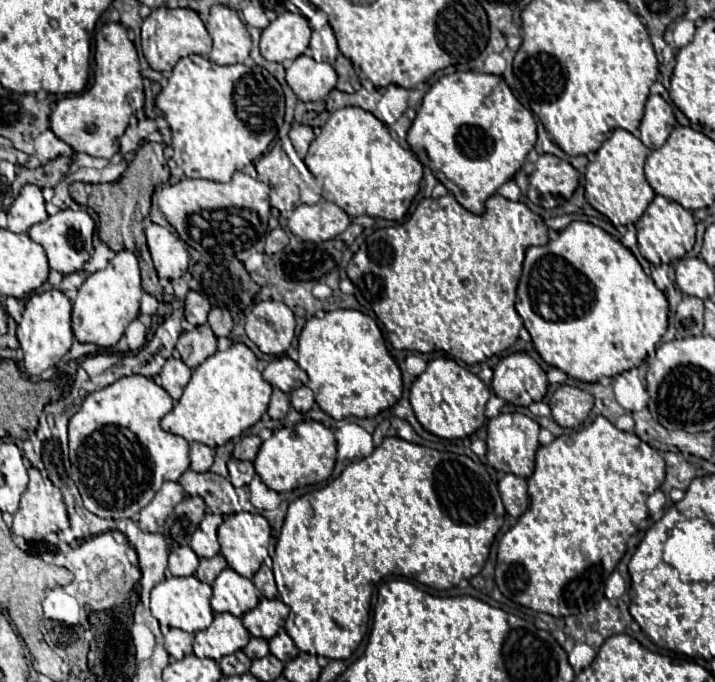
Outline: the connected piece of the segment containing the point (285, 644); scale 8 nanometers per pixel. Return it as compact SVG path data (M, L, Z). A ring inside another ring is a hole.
M278 630L278 634L274 638L270 638L270 652L274 656L278 656L278 660L282 660L284 664L294 660L294 656L298 656L298 648L294 646L294 642L286 634L286 630Z

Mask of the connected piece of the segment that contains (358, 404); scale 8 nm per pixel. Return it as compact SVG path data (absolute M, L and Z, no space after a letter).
M332 310L326 312L322 318L310 318L306 326L302 328L298 336L298 366L306 370L308 374L308 386L314 392L316 404L330 414L334 420L342 420L348 416L356 418L372 418L378 412L394 406L398 398L402 396L402 378L400 378L400 368L396 366L394 358L390 356L382 332L370 316L358 312L358 310Z

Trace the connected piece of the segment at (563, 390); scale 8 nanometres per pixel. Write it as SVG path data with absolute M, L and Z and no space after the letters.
M562 384L552 394L548 406L552 410L552 418L556 420L556 424L564 428L578 428L586 420L588 412L592 410L594 398L592 394L576 386Z

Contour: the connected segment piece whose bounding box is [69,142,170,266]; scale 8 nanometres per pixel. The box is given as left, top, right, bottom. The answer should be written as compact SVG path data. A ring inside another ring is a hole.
M146 142L135 152L134 159L128 164L127 169L121 175L121 177L114 183L94 184L93 185L93 184L88 184L88 183L75 182L70 185L69 192L70 192L72 199L75 202L77 202L79 205L85 206L85 207L90 207L90 208L96 210L96 214L98 214L98 218L100 218L100 228L98 228L98 236L100 236L100 240L102 240L102 242L104 242L104 244L106 244L106 246L110 246L110 250L114 250L114 252L120 252L120 250L126 249L126 250L130 250L132 252L132 250L134 250L134 248L136 248L136 246L138 246L138 248L140 248L140 250L142 250L142 252L144 252L144 254L146 254L146 256L148 256L148 258L150 258L150 262L152 262L152 266L153 266L153 261L152 261L152 258L151 258L151 255L150 255L150 252L149 252L149 249L147 246L146 236L144 233L144 227L143 227L142 222L143 222L145 215L147 217L150 213L151 198L152 198L155 188L158 185L167 182L169 180L169 178L170 178L170 169L167 164L167 159L165 159L165 156L164 156L164 145L162 145L162 144L160 145L160 143L157 143L157 142Z

